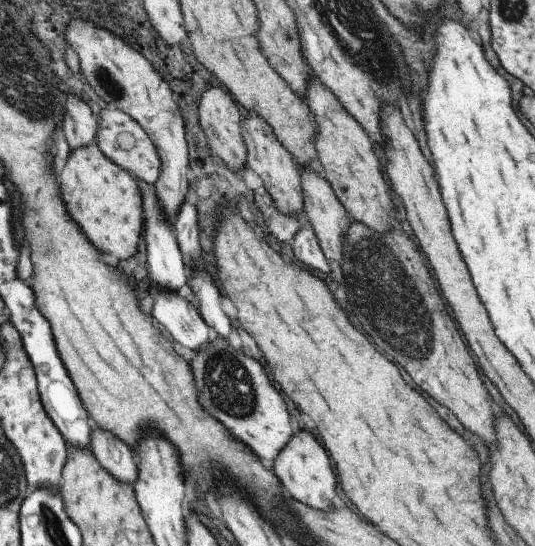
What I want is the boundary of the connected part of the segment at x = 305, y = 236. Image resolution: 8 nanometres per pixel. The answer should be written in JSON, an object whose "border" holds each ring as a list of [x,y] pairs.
{"border":[[[311,226],[297,231],[293,238],[293,252],[301,264],[319,272],[329,272],[329,264],[325,260],[319,239],[315,236],[315,231],[311,230]]]}

